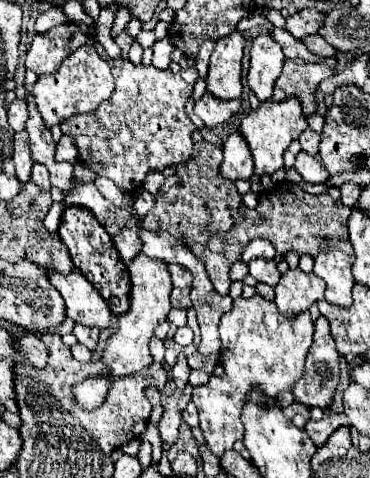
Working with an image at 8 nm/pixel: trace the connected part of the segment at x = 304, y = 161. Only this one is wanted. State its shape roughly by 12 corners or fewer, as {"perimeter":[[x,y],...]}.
{"perimeter":[[297,154],[295,170],[305,182],[323,184],[329,172],[317,158]]}

